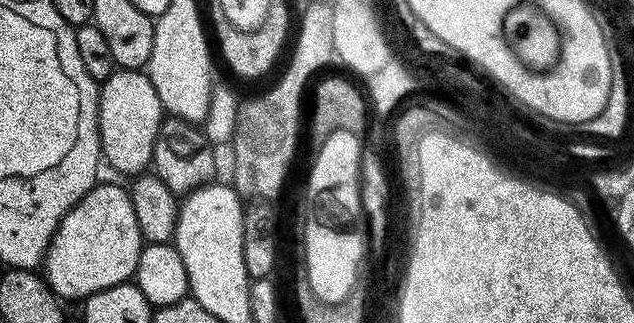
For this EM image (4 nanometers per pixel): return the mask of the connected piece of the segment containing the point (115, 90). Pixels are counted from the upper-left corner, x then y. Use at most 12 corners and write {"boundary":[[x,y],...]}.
{"boundary":[[142,70],[101,81],[105,163],[145,173],[164,109]]}

